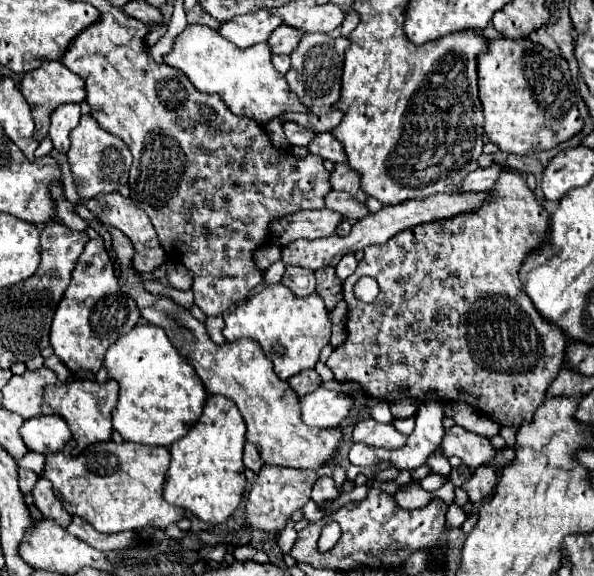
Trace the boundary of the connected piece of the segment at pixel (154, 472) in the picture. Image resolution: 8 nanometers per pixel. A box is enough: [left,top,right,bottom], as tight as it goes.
[42,442,184,534]

